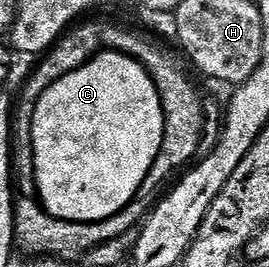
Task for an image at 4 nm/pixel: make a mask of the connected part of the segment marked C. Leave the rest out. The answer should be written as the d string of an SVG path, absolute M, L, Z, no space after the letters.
M108 50L98 54L93 61L85 63L77 72L69 72L69 76L61 76L57 84L53 84L37 100L37 108L33 112L33 164L35 165L35 189L39 205L51 216L61 221L99 222L115 214L119 214L127 205L135 201L135 193L141 188L149 168L153 168L153 160L157 160L157 152L161 152L163 139L163 109L161 96L149 76L149 72L135 58L128 54L118 54L116 50Z

